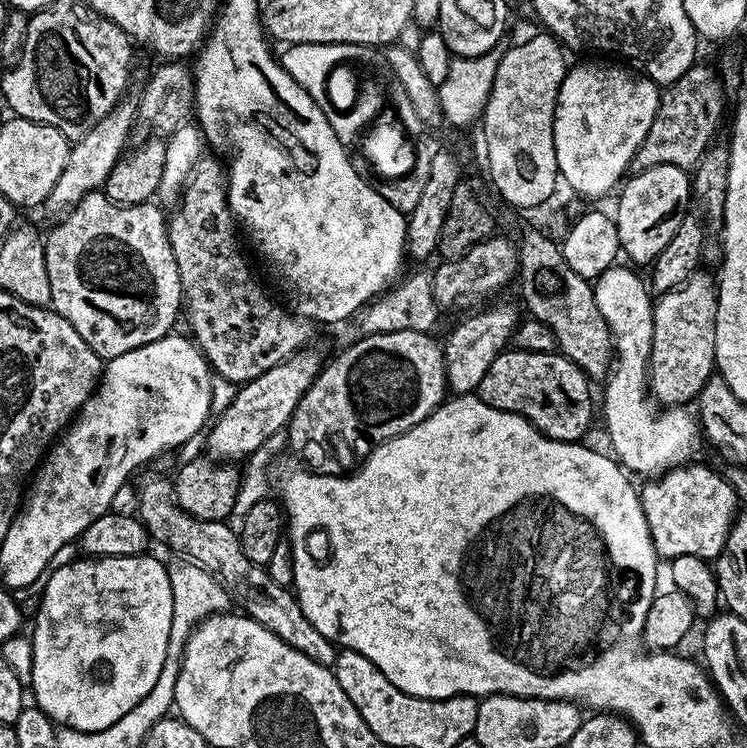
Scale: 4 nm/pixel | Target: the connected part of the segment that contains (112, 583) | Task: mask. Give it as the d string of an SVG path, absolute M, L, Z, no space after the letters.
M152 554L142 556L123 556L122 558L77 558L47 577L48 585L44 588L44 597L40 600L40 609L36 612L36 625L30 631L30 639L34 646L34 670L30 692L36 695L35 707L42 709L52 723L60 728L73 728L79 732L97 732L106 730L122 718L122 714L130 714L150 690L154 690L154 682L158 682L158 674L162 674L162 666L166 662L166 650L170 642L170 622L174 618L174 594L170 594L170 578L165 561L155 560Z

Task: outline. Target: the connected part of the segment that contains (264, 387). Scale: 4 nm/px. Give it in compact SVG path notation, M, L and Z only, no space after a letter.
M301 350L293 356L287 356L278 366L270 366L266 374L258 374L258 378L250 383L237 387L234 400L224 412L215 417L214 423L207 429L206 452L209 457L225 456L228 462L243 461L254 450L258 450L258 446L262 446L270 434L278 434L287 429L298 402L306 390L310 390L322 367L319 354L308 351Z

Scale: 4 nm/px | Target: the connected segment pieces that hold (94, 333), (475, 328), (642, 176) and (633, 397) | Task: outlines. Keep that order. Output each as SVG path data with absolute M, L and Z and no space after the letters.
M97 190L86 194L63 219L53 224L56 225L43 237L51 307L82 334L90 350L110 361L138 346L161 340L175 329L172 327L176 324L176 315L182 312L182 289L178 262L174 262L174 250L170 248L166 212L159 203L124 207Z
M488 308L485 312L476 312L468 316L443 341L444 369L448 379L448 388L456 394L475 393L482 382L486 370L490 370L490 362L498 358L498 354L509 347L516 326L522 319L512 308Z
M669 164L650 166L650 170L629 175L619 192L620 205L614 211L614 219L620 239L620 251L633 260L633 265L651 265L656 256L662 254L662 249L666 247L666 242L670 242L674 230L678 230L678 222L682 222L689 211L688 200L690 204L693 199L689 173Z
M607 268L594 282L592 293L612 332L614 359L604 388L603 427L615 459L629 473L656 478L671 468L681 467L693 459L692 447L698 436L698 420L684 406L660 407L648 390L648 359L654 338L654 307L650 288L631 272L633 269Z

